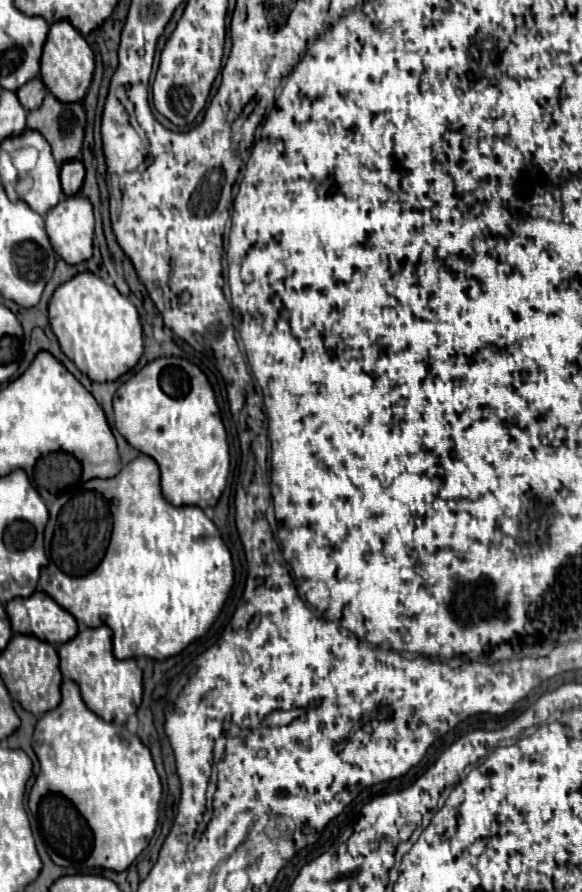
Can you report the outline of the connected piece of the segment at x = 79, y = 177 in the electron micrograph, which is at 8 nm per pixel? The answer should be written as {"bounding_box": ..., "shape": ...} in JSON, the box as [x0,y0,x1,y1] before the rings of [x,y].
{"bounding_box":[61,160,85,196],"shape":[[[71,160],[71,164],[63,164],[63,168],[61,168],[61,184],[63,184],[65,196],[75,196],[83,188],[83,180],[85,180],[83,162]]]}

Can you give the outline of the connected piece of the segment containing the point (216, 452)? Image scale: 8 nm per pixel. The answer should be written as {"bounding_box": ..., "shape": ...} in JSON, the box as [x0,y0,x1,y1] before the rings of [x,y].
{"bounding_box":[113,356,229,508],"shape":[[[175,356],[157,358],[149,362],[131,380],[119,386],[113,398],[113,410],[115,428],[119,430],[119,434],[133,448],[151,456],[159,464],[161,490],[169,504],[199,508],[209,508],[217,504],[229,476],[229,444],[211,384],[195,364]]]}

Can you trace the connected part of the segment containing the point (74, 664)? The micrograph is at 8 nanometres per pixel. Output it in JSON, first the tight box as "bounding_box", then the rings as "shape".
{"bounding_box":[59,626,143,724],"shape":[[[107,626],[83,628],[75,640],[59,646],[59,660],[61,674],[79,684],[83,702],[91,712],[113,724],[125,724],[129,716],[137,714],[143,694],[143,672],[135,660],[115,660]]]}

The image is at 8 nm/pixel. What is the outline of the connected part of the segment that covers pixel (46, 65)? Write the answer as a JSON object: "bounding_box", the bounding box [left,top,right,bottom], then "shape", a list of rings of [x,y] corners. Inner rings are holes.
{"bounding_box":[41,20,93,102],"shape":[[[63,20],[51,26],[41,56],[41,80],[55,98],[63,102],[81,102],[93,78],[93,62],[93,50],[69,22]]]}

